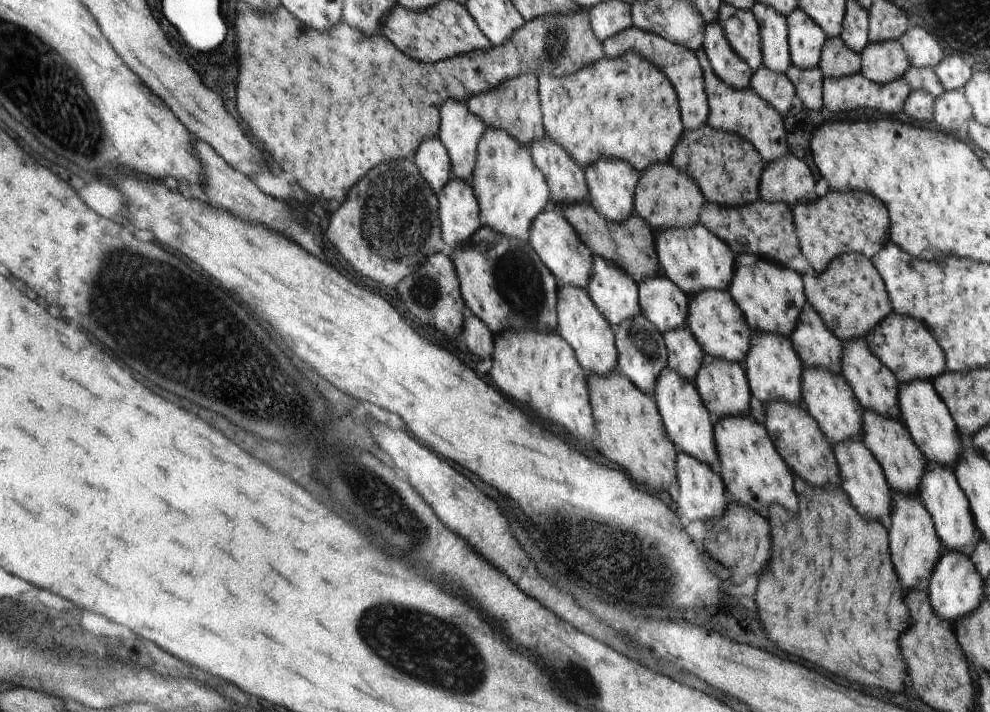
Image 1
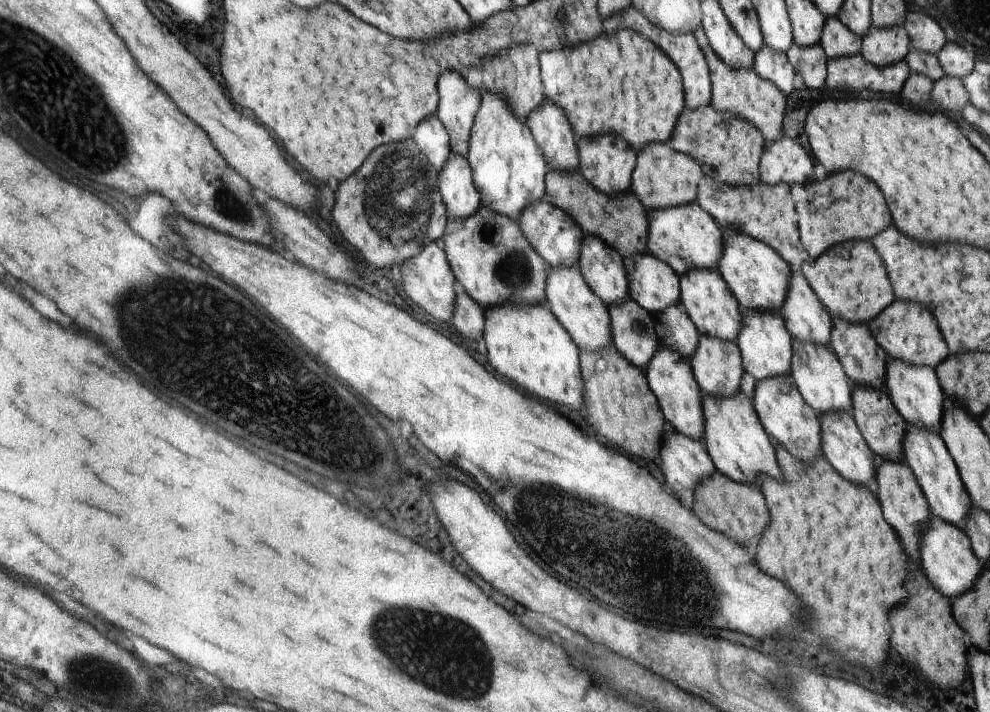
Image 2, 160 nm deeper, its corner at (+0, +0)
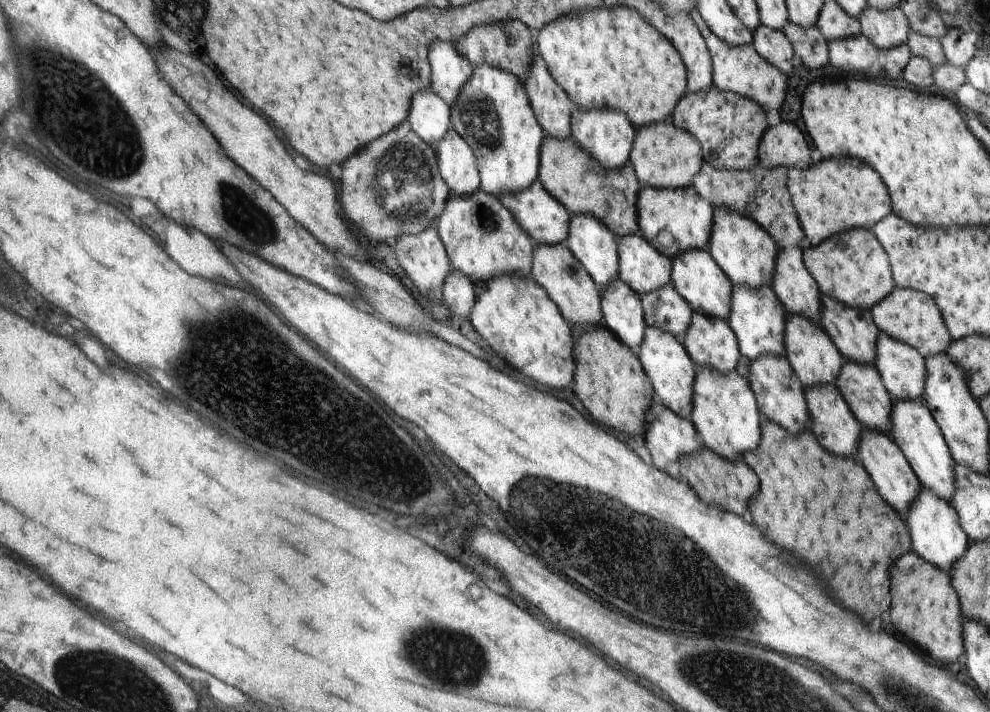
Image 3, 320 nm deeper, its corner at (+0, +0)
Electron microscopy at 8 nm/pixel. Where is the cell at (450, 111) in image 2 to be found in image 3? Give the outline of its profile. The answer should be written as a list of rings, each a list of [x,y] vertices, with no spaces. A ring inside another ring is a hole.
[[[436,41],[430,46],[428,57],[432,67],[431,87],[450,106],[470,78],[472,63],[450,41]]]

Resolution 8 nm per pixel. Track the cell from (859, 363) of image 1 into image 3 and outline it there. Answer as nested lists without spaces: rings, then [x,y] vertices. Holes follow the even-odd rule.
[[[821,295],[821,312],[818,314],[818,322],[833,339],[837,349],[844,356],[844,361],[873,364],[877,358],[877,338],[881,330],[873,321],[871,310],[862,310],[856,307],[846,306],[838,299]]]

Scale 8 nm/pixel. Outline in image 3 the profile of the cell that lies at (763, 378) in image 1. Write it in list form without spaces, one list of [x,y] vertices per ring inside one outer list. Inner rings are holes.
[[[733,285],[734,314],[727,316],[727,321],[733,327],[741,345],[741,351],[748,360],[764,353],[785,354],[785,326],[788,324],[788,314],[785,306],[772,286],[751,287],[748,285]]]

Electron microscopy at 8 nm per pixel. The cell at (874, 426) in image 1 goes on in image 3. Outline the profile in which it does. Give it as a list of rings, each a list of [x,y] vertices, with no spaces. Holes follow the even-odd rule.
[[[844,361],[835,386],[849,403],[863,431],[870,429],[889,433],[888,426],[892,424],[893,399],[874,364]]]

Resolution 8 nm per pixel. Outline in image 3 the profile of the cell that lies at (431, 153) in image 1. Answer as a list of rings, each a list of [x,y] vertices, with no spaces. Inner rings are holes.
[[[431,86],[413,94],[408,122],[430,146],[435,148],[435,142],[445,137],[451,121],[447,102]]]

